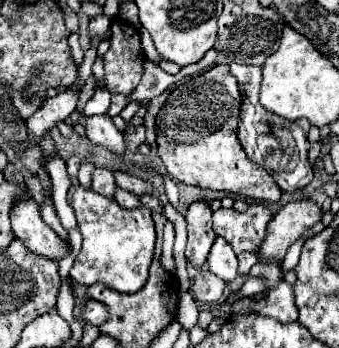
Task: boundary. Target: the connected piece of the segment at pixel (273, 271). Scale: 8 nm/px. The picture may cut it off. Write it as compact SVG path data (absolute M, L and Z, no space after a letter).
M302 199L302 201L292 201L288 205L284 205L268 223L268 229L266 229L266 239L262 243L262 251L258 251L258 255L262 257L268 257L268 263L258 263L250 269L250 277L258 277L264 281L264 285L270 289L270 287L276 287L282 280L281 263L284 260L284 255L288 251L288 247L306 231L310 229L314 223L318 223L322 219L322 211L320 207L312 201L312 199Z

